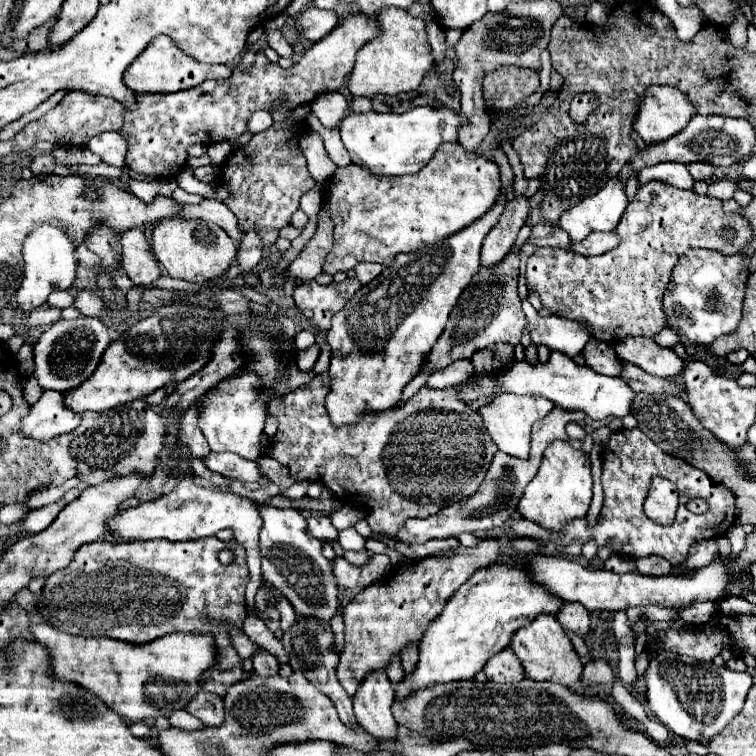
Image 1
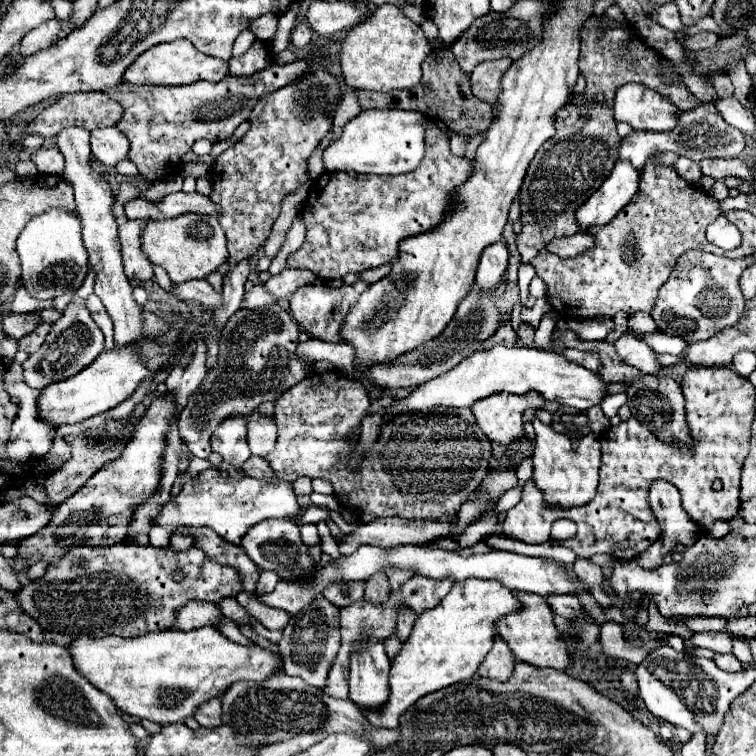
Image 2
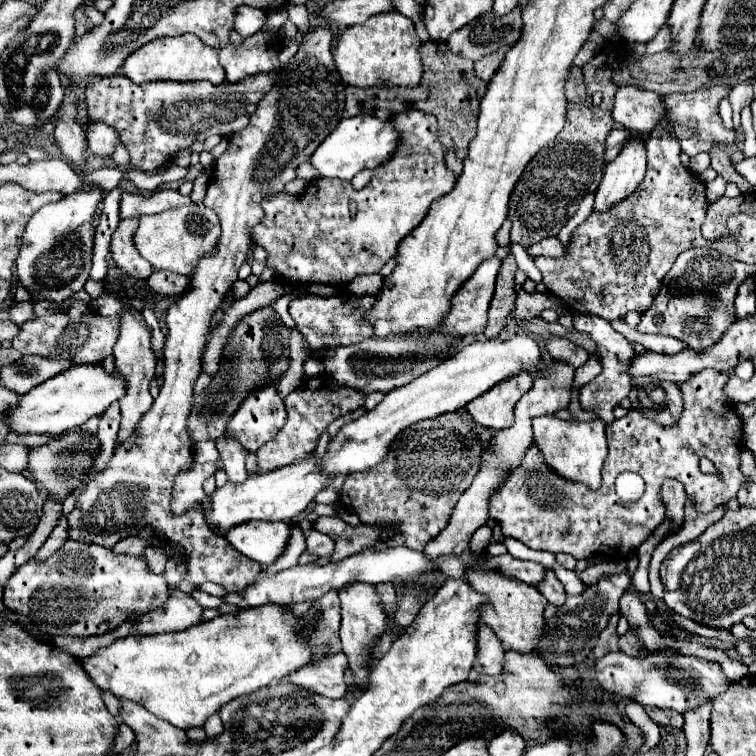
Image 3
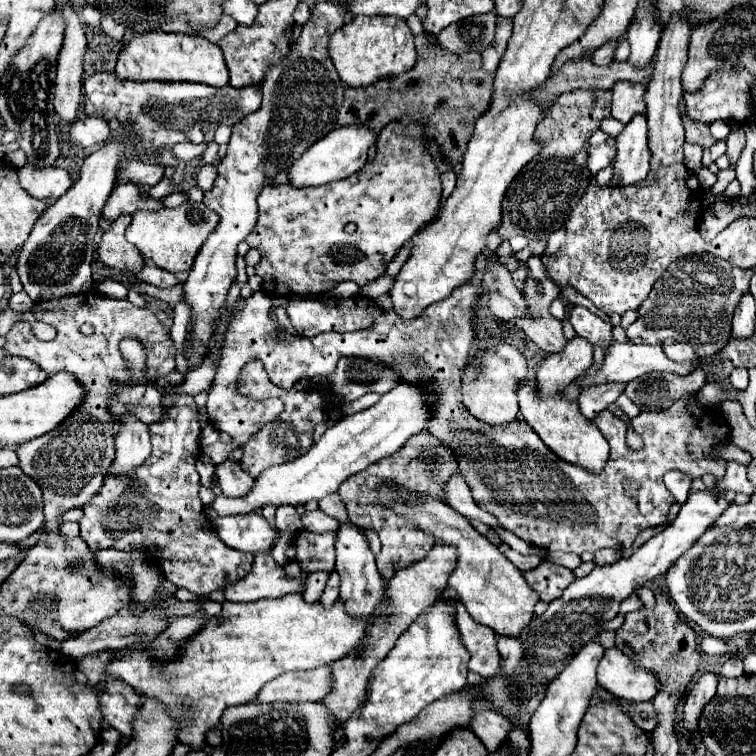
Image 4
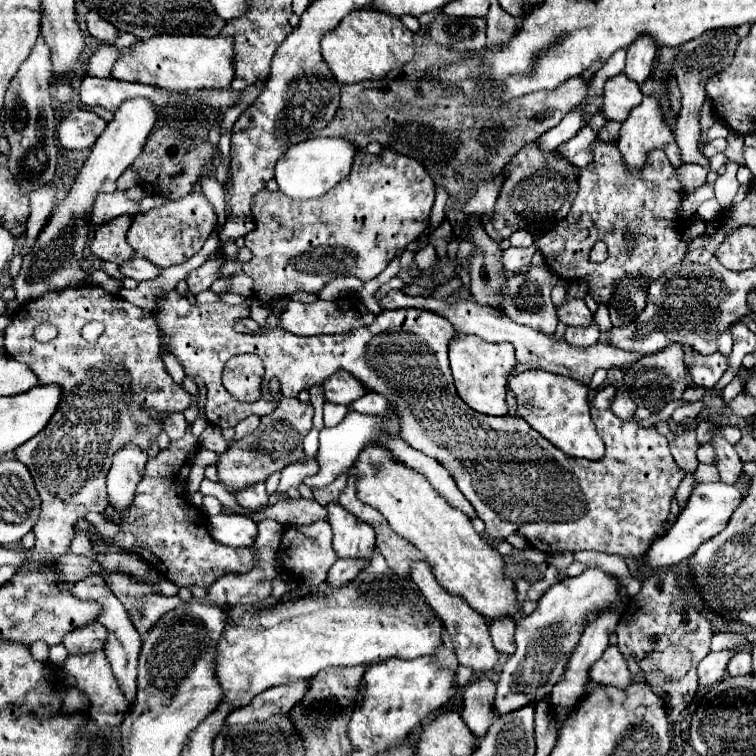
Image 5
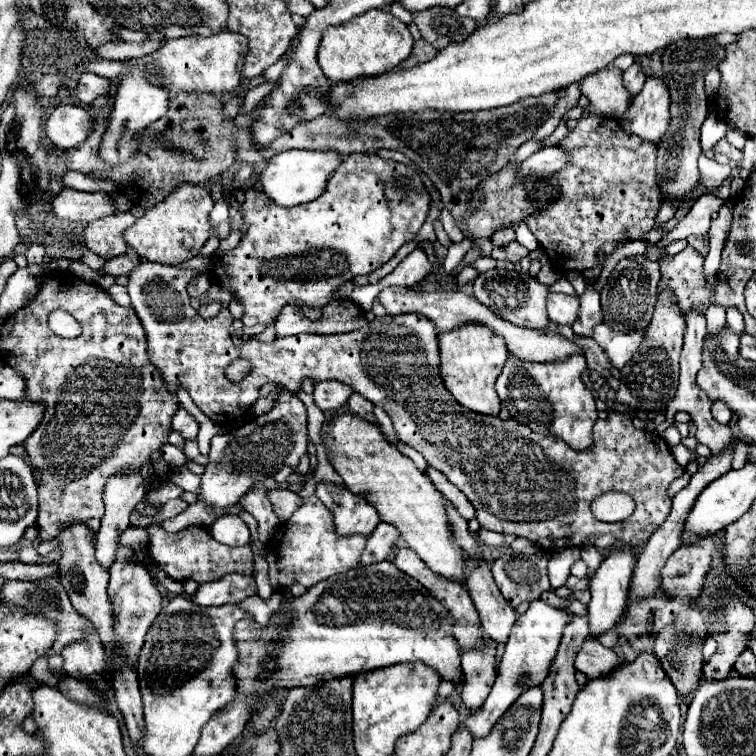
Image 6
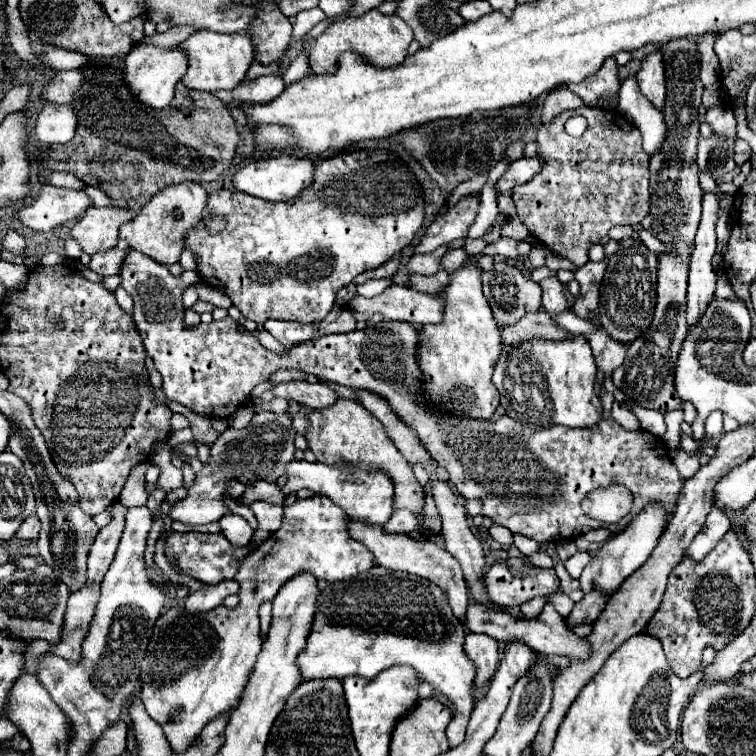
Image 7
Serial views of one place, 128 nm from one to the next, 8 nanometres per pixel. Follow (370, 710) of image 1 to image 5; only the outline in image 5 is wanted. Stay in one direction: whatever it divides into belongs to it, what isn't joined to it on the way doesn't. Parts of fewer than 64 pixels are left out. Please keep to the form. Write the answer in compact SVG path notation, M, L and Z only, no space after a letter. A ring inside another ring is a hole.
M338 502L328 506L330 512L330 526L334 530L334 552L338 558L360 558L360 560L370 560L372 550L374 550L374 530L356 520L350 512L340 508Z

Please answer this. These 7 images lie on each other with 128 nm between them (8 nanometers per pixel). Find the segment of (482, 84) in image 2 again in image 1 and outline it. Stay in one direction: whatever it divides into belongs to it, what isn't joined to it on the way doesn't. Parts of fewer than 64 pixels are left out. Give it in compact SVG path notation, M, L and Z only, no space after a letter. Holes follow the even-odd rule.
M498 68L484 78L484 100L492 112L510 110L538 90L538 72L528 68Z

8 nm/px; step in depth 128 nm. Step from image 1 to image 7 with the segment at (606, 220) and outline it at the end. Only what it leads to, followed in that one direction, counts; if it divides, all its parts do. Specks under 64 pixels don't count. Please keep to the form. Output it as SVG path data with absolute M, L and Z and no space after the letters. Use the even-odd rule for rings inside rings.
M654 52L644 58L642 70L636 74L640 92L652 102L654 108L664 110L664 96L666 96L666 78L660 52Z

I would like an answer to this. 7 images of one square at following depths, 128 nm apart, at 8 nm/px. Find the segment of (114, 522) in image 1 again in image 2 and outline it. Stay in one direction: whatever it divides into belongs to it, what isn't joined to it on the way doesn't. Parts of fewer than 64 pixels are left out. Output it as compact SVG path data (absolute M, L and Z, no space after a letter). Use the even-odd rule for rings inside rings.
M246 476L238 482L228 482L218 478L218 480L200 482L198 488L188 488L188 486L190 484L186 484L184 492L182 484L180 492L164 504L164 508L156 518L152 518L152 524L162 526L172 534L184 526L208 526L226 542L240 546L240 540L254 524L266 518L292 518L300 510L292 484L282 482L278 478L264 480L264 478Z

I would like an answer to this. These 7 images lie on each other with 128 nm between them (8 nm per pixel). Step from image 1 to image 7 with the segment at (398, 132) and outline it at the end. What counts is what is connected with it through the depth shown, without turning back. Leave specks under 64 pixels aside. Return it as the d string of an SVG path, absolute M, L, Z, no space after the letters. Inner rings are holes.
M288 154L272 156L272 158L260 158L244 164L234 174L234 188L240 192L246 192L250 196L270 200L270 202L288 202L294 200L304 188L312 186L314 182L314 160L312 158L296 158Z

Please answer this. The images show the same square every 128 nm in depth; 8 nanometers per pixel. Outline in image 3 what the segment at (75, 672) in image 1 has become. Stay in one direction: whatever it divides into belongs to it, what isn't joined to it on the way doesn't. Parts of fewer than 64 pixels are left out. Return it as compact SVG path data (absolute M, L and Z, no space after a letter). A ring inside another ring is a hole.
M260 606L246 612L240 610L238 616L218 616L184 632L162 632L152 636L130 634L126 638L118 638L110 646L84 658L82 666L100 690L110 690L116 698L142 704L154 716L176 728L188 730L192 726L202 726L206 718L216 714L228 700L264 688L266 684L280 680L310 662L312 648L308 648L308 642L302 636L296 638L296 620L298 618L288 610L282 610L282 606Z

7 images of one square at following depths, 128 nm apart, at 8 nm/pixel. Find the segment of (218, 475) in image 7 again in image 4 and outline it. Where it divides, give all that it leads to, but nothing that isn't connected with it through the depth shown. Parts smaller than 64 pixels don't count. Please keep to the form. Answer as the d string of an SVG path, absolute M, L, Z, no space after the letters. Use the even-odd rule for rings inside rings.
M288 390L288 392L280 392L280 398L284 400L284 412L280 414L280 418L272 424L266 424L254 438L252 442L248 442L244 446L244 458L240 460L240 466L254 478L260 476L260 472L264 472L270 466L276 464L284 464L292 458L296 458L298 454L304 454L310 446L312 446L312 434L314 434L314 426L318 422L326 422L328 414L326 408L332 406L336 400L332 396L326 396L318 390Z

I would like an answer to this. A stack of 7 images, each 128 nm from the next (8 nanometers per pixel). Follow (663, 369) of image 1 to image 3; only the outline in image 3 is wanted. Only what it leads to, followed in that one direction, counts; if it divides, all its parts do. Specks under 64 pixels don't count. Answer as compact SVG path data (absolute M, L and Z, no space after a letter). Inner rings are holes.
M574 314L574 328L580 328L580 332L588 332L596 342L598 342L598 348L600 348L600 354L602 354L602 372L588 384L584 384L580 388L580 406L584 410L590 410L590 412L596 412L606 424L612 424L616 420L612 410L614 406L628 396L630 392L630 364L636 356L636 350L634 346L618 332L612 330L612 326L598 318L598 316L588 316L588 314Z

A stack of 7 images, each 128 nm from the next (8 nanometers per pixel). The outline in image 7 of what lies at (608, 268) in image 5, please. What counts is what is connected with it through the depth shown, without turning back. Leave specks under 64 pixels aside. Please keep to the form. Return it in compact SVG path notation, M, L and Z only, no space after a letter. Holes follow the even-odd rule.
M588 106L568 110L552 124L542 126L540 132L546 134L546 150L540 152L544 168L528 184L516 186L512 200L520 220L534 238L550 252L568 258L576 266L584 266L590 260L590 248L600 244L612 226L642 222L648 216L650 156L642 148L642 134L622 116L616 116L616 110ZM576 114L588 120L588 128L580 138L564 132L564 122Z

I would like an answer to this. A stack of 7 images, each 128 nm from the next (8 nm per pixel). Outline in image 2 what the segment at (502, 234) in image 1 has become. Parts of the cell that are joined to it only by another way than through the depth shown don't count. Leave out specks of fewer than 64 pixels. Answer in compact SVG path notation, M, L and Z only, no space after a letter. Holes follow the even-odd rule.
M498 240L482 252L474 290L478 290L478 292L494 290L496 284L502 282L506 266L508 266L508 244L504 240Z

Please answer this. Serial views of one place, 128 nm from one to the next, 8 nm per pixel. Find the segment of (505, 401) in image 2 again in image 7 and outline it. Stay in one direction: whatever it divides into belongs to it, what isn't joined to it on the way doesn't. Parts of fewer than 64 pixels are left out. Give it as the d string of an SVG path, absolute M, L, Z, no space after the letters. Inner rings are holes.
M466 260L460 270L450 274L450 286L442 292L446 300L442 324L428 324L420 330L418 364L424 372L426 400L442 408L448 406L448 414L452 416L488 420L500 404L500 396L492 384L492 372L502 352L502 338L482 294L482 270L472 262L474 260Z

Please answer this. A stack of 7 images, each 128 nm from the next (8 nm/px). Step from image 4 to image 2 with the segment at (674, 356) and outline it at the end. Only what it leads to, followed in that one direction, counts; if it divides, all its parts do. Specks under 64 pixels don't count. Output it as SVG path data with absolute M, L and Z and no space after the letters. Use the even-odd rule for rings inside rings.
M556 320L556 330L574 330L580 340L604 340L612 330L614 322L612 320ZM654 332L654 334L636 334L640 340L644 340L646 344L652 344L652 348L660 354L672 354L678 356L684 348L686 342L680 340L678 336L668 336L664 332Z

